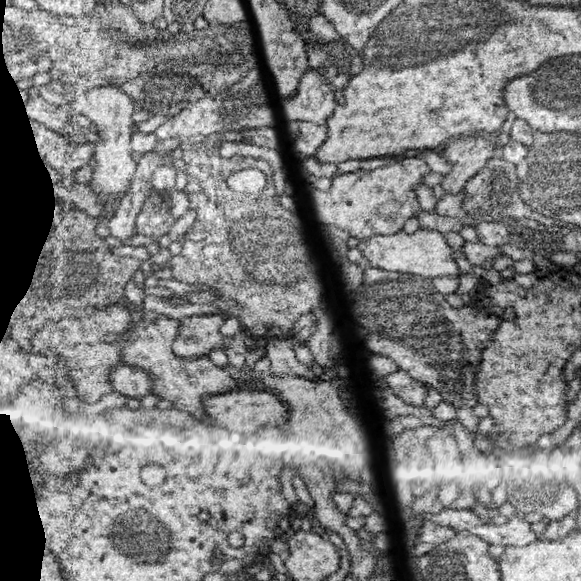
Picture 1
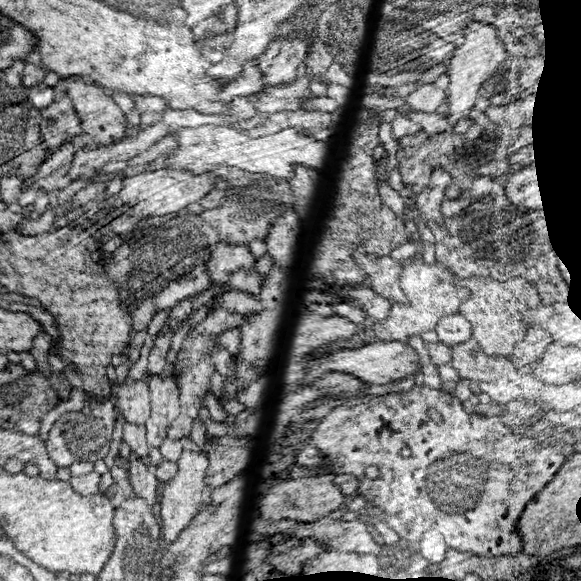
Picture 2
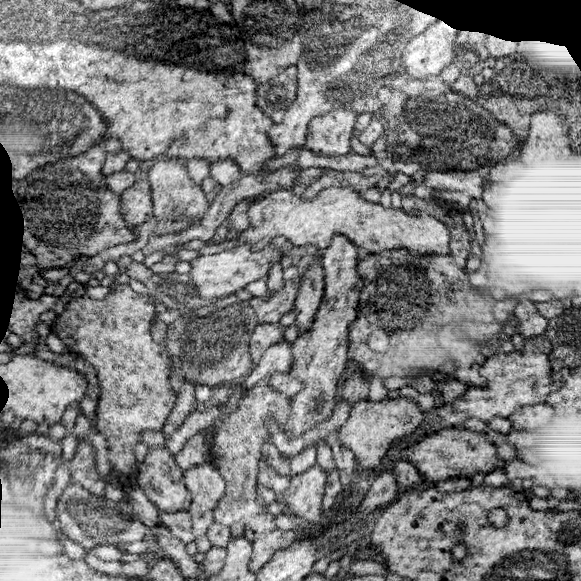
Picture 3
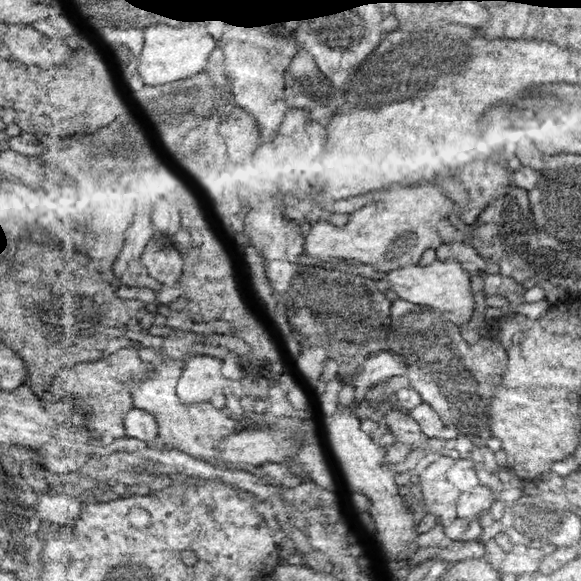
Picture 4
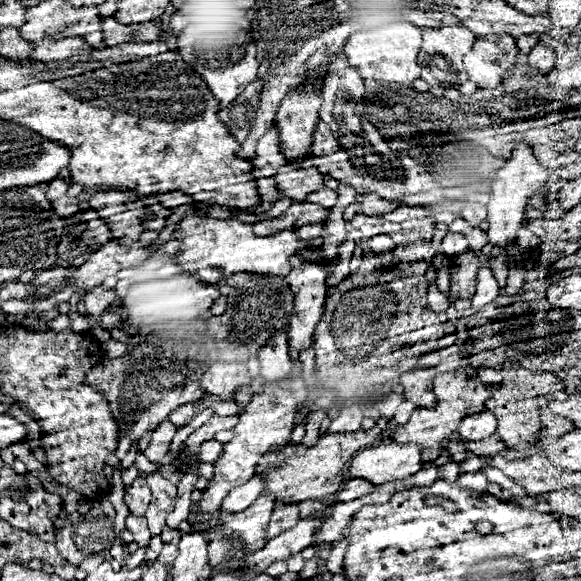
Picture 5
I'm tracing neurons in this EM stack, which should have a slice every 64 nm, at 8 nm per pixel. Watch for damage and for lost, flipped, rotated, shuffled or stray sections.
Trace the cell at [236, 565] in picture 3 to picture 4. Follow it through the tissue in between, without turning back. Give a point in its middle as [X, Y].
[362, 467]

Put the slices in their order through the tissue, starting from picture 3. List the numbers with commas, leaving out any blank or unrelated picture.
3, 2, 5, 1, 4

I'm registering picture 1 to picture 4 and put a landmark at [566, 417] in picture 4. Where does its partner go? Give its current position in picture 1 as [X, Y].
[559, 388]

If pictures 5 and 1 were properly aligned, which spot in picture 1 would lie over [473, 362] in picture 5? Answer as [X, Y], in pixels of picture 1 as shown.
[131, 308]

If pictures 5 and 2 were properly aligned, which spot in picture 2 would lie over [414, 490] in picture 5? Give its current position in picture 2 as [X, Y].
[397, 388]

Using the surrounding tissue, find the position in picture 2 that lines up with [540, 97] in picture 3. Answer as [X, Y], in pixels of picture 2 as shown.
[474, 7]

